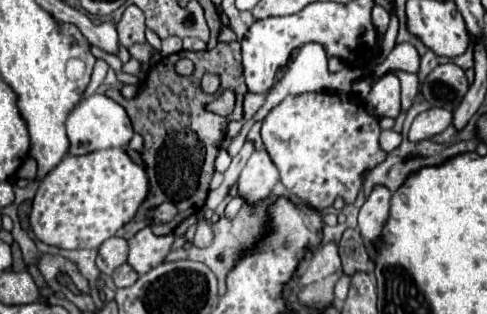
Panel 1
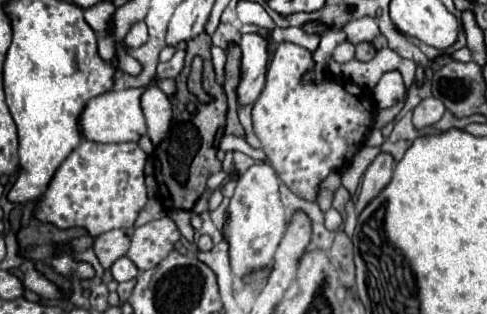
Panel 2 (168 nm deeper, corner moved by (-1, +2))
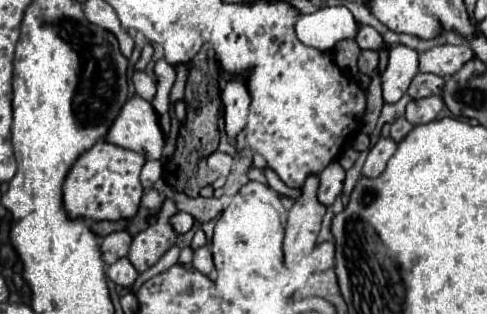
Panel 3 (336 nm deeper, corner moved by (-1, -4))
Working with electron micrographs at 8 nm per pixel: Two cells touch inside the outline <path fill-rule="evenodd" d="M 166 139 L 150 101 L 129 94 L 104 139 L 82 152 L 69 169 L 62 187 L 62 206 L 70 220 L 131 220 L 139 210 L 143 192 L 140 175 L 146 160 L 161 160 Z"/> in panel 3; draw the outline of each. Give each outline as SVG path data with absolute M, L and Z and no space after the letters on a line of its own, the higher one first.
M131 93L113 120L104 141L133 150L146 160L161 160L166 139L150 101Z
M100 139L94 146L82 152L69 169L62 187L62 206L70 220L83 219L84 221L110 221L131 220L139 210L143 192L140 175L146 158L133 150L127 150L114 144L108 144Z

